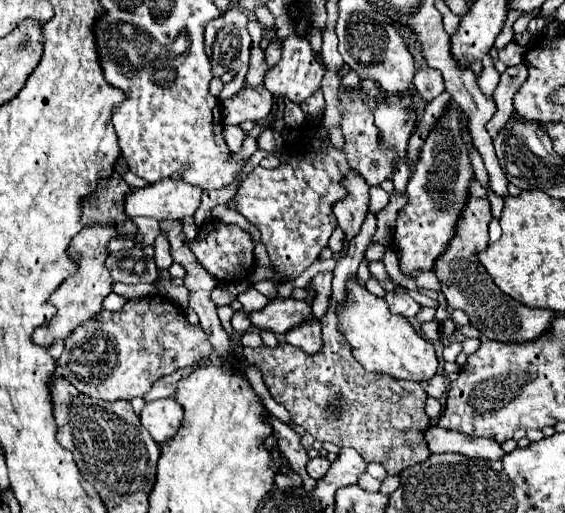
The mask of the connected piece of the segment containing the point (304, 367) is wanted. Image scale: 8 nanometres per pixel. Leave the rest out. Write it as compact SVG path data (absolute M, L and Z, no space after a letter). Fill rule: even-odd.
M367 214L361 232L349 242L347 254L337 260L333 270L331 302L327 314L321 318L321 352L309 356L291 344L277 344L275 348L243 348L243 356L263 372L263 380L271 396L289 410L297 426L303 426L319 442L331 442L339 448L351 446L367 462L379 462L385 466L387 474L397 476L401 470L423 462L431 454L423 440L423 430L431 424L425 414L427 394L417 382L399 382L361 368L337 330L337 304L345 300L347 280L357 274L375 228L377 218Z

